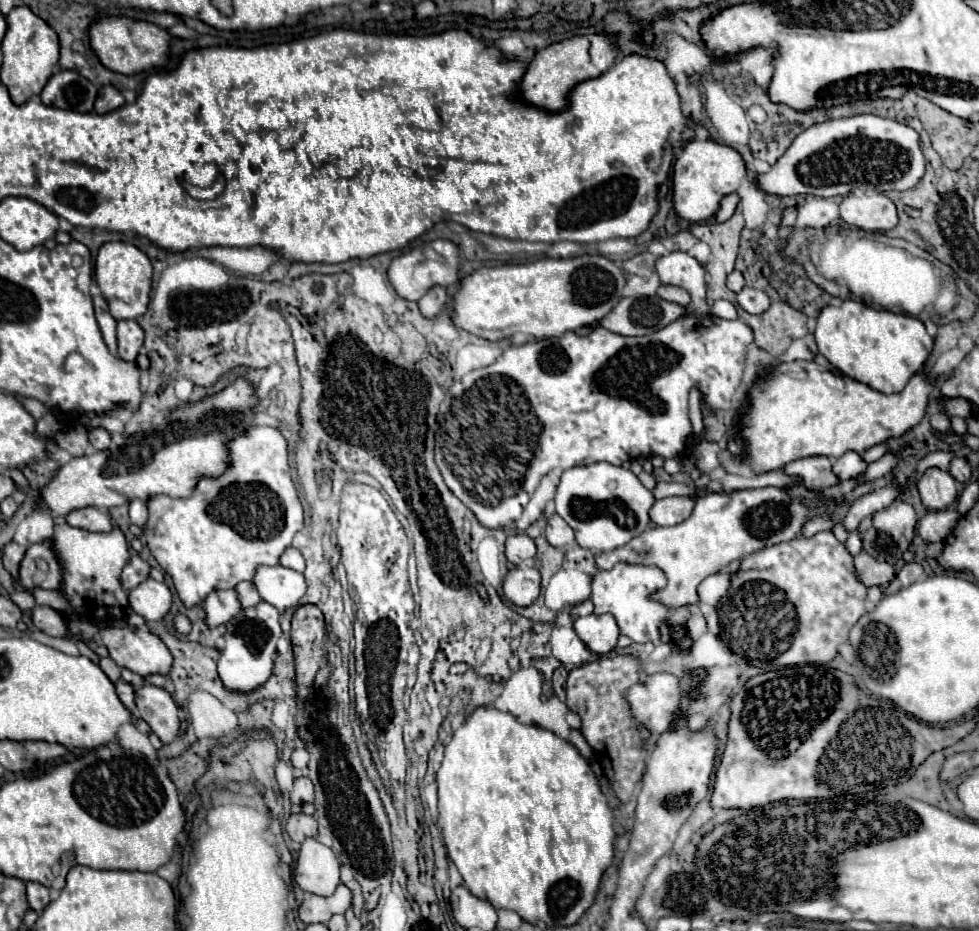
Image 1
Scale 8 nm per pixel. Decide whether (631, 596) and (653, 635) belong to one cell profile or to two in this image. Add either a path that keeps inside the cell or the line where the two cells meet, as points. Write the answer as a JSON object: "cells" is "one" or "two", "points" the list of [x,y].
{"cells":"one","points":[[651,626]]}

